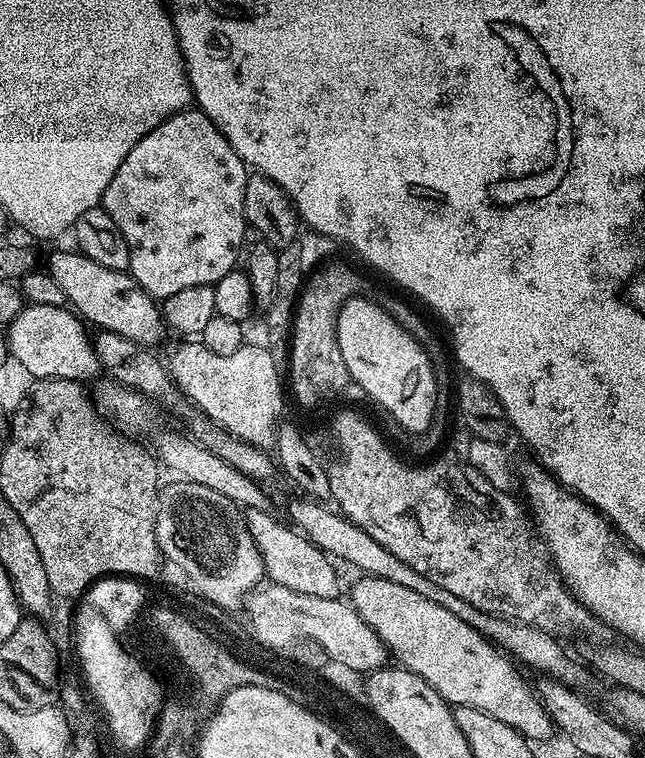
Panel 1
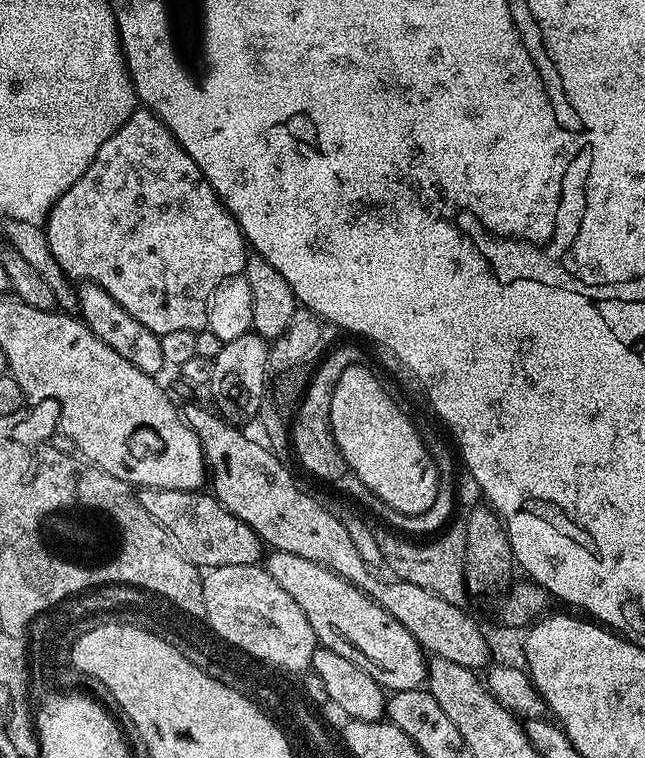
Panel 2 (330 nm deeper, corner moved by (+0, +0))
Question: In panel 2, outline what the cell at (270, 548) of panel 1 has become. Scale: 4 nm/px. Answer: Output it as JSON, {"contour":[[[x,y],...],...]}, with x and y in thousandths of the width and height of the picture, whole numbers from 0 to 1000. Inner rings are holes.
{"contour":[[[220,644],[214,649],[217,666],[267,706],[279,728],[295,743],[312,752],[338,747],[369,747],[371,744],[403,744],[412,728],[412,719],[403,707],[381,689],[363,683],[335,656],[316,646],[251,646]]]}

